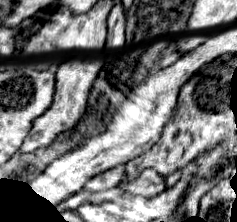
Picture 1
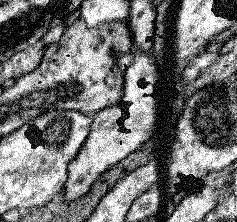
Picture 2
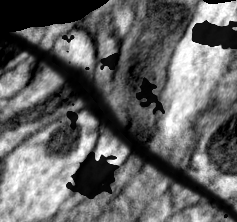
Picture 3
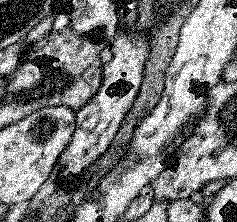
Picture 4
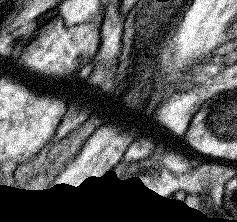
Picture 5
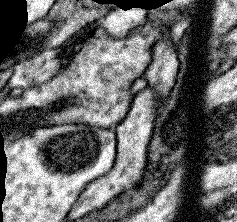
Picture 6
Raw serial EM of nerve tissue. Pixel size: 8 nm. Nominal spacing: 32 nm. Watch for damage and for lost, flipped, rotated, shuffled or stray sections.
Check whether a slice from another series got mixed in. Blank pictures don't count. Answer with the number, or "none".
none

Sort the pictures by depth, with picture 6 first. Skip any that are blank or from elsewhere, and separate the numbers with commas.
6, 1, 5, 2, 3, 4

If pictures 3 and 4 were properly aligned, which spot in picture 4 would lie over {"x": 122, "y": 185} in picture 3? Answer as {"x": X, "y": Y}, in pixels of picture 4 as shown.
{"x": 96, "y": 181}

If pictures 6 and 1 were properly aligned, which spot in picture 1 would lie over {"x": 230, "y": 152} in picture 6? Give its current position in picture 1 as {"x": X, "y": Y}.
{"x": 225, "y": 98}

